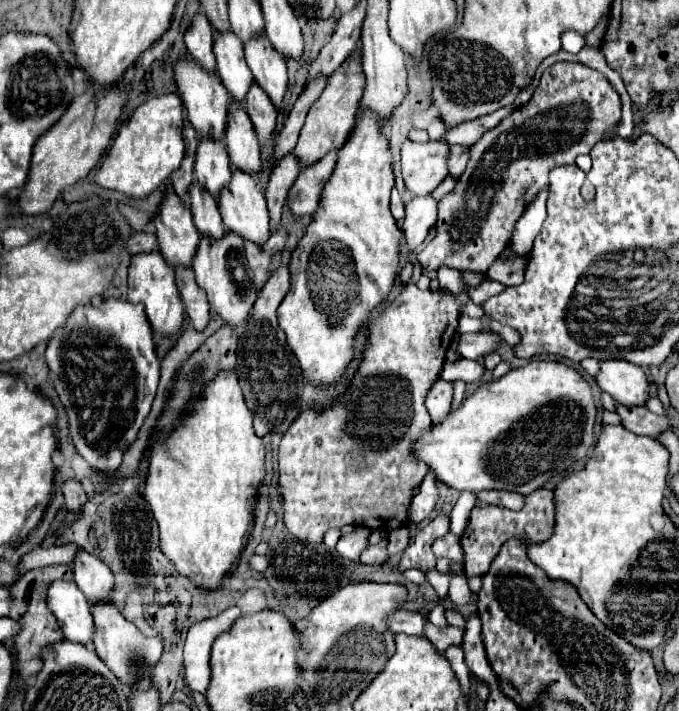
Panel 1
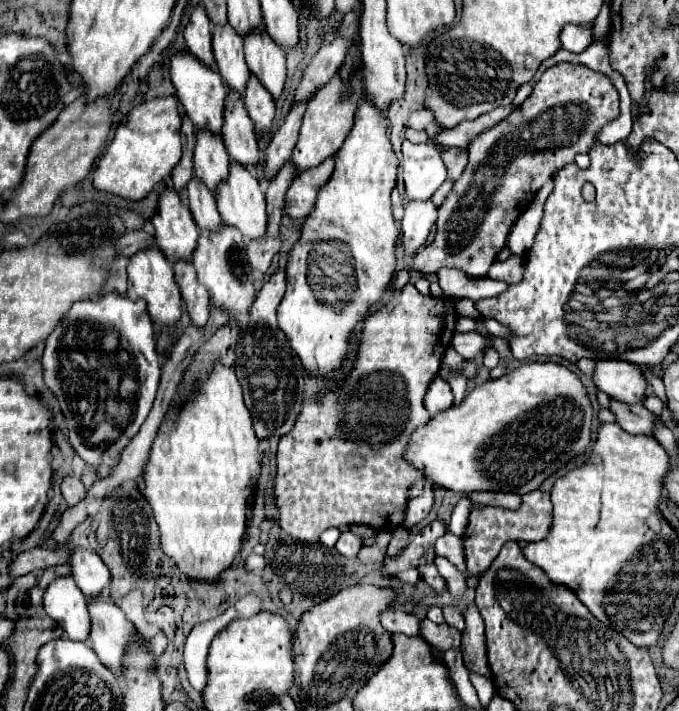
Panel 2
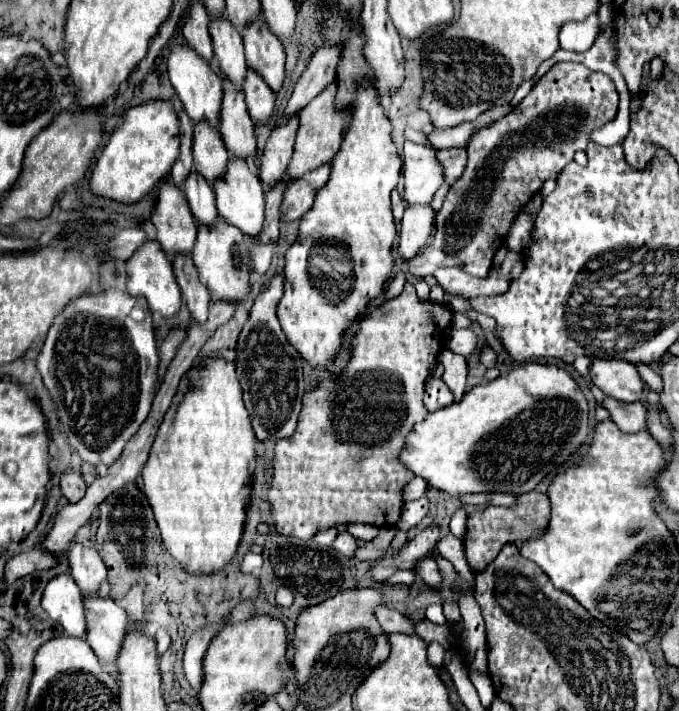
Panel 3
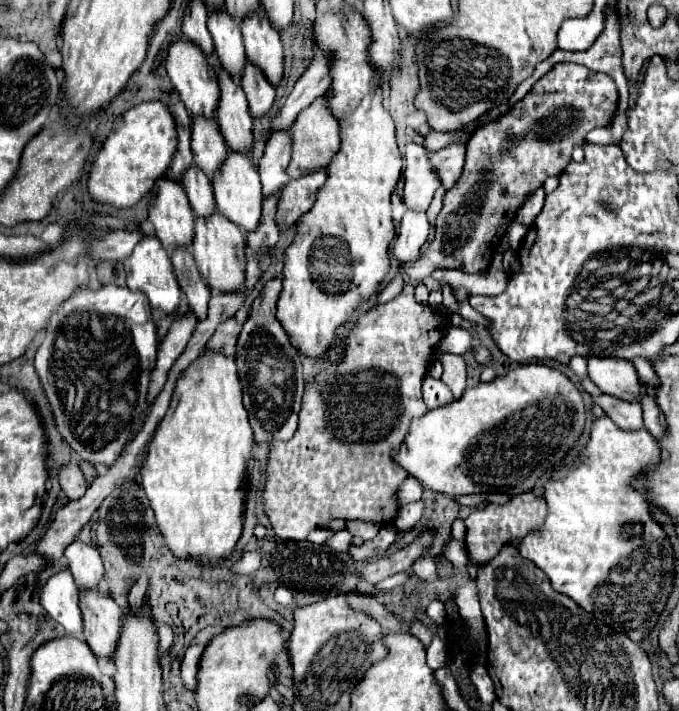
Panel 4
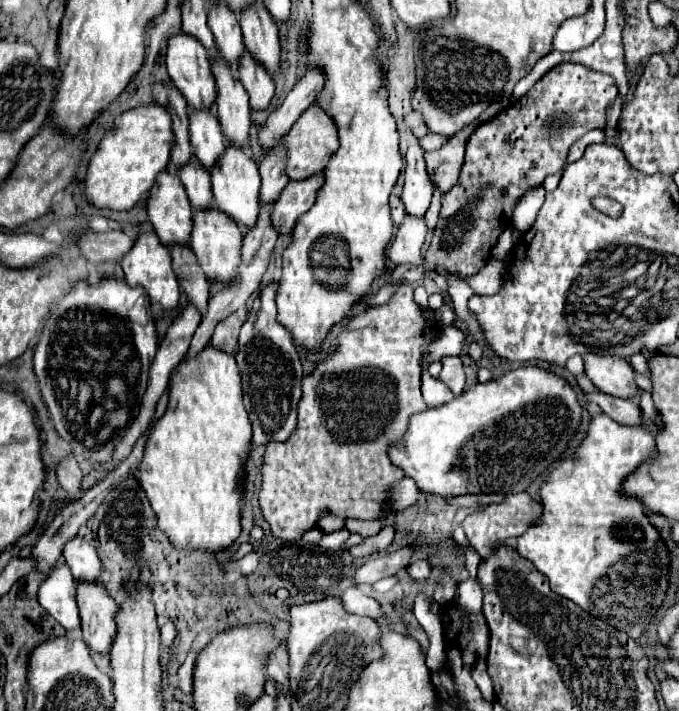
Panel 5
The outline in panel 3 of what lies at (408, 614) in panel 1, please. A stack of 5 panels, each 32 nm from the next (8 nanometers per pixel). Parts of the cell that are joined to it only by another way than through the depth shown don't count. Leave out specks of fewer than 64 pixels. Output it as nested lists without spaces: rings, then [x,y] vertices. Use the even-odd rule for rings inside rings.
[[[382,606],[378,612],[378,620],[380,620],[380,626],[392,634],[392,632],[402,632],[402,634],[414,634],[414,620],[408,618],[406,614],[398,612],[398,610],[392,610],[388,606]]]

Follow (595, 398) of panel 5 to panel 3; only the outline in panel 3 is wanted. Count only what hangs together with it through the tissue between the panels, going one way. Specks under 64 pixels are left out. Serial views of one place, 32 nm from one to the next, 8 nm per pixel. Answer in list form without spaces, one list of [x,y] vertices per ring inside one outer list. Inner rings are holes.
[[[606,396],[604,408],[610,412],[610,416],[618,424],[618,428],[624,430],[624,432],[634,434],[634,432],[648,430],[648,424],[646,424],[646,408],[644,408],[642,402],[626,404],[626,402],[620,402],[616,398]]]

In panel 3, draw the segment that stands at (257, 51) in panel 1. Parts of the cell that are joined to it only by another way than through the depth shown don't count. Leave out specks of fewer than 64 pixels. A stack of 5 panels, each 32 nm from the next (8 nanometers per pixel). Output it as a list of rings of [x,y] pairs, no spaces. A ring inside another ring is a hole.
[[[260,18],[254,24],[248,24],[242,32],[244,38],[244,50],[246,50],[246,62],[248,68],[252,68],[274,94],[280,92],[284,84],[284,46],[264,28],[264,18]]]

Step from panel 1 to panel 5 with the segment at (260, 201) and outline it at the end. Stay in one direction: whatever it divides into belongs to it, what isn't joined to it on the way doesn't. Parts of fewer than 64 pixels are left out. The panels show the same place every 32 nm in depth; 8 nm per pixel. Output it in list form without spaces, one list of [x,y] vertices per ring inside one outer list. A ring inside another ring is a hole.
[[[228,144],[224,152],[224,160],[220,160],[220,168],[210,174],[212,176],[212,192],[216,206],[228,214],[234,222],[242,224],[246,230],[256,226],[260,214],[260,176],[258,176],[258,160],[246,154],[244,148]]]

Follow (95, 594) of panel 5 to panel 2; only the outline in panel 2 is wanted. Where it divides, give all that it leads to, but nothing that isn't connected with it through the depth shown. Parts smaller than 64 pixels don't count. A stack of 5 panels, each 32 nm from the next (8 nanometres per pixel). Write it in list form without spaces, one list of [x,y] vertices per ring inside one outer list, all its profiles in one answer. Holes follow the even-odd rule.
[[[108,598],[92,600],[90,616],[90,644],[94,652],[98,654],[100,662],[112,670],[116,678],[124,678],[122,658],[128,652],[128,642],[140,640],[140,634],[124,616],[124,612]]]

